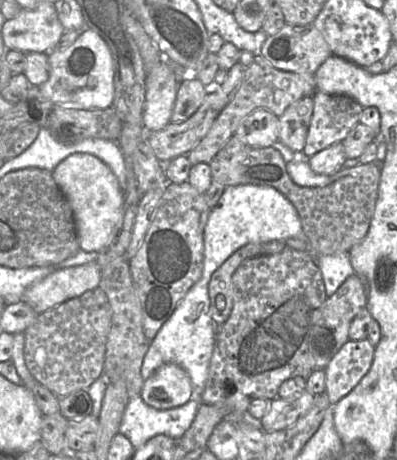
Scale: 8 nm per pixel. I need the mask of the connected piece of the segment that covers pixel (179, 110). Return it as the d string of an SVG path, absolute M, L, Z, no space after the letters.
M196 77L181 81L170 122L182 123L188 120L199 109L208 91L209 87L205 87Z

